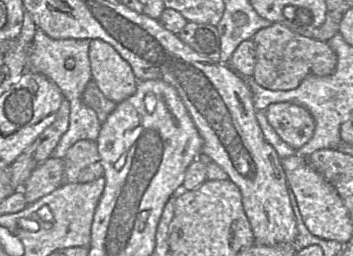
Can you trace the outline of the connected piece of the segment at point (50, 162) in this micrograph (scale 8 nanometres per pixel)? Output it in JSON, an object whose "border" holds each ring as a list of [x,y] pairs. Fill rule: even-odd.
{"border":[[[49,157],[39,165],[22,187],[27,204],[35,202],[60,187],[63,184],[63,171],[63,158]]]}

